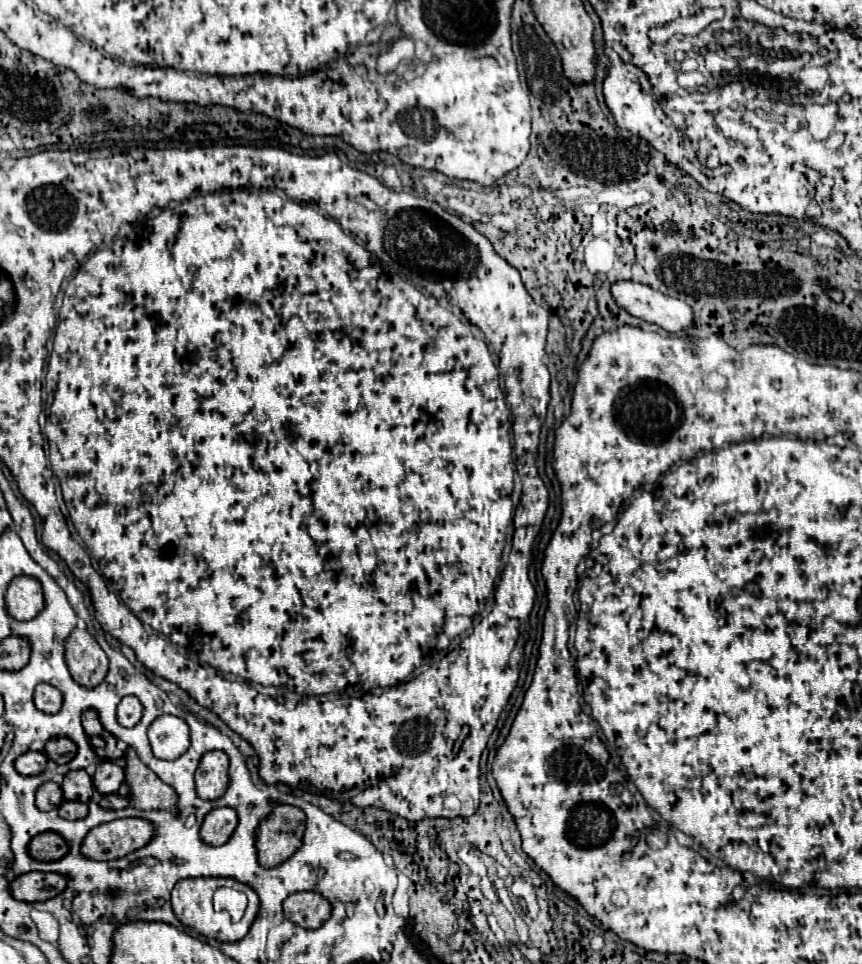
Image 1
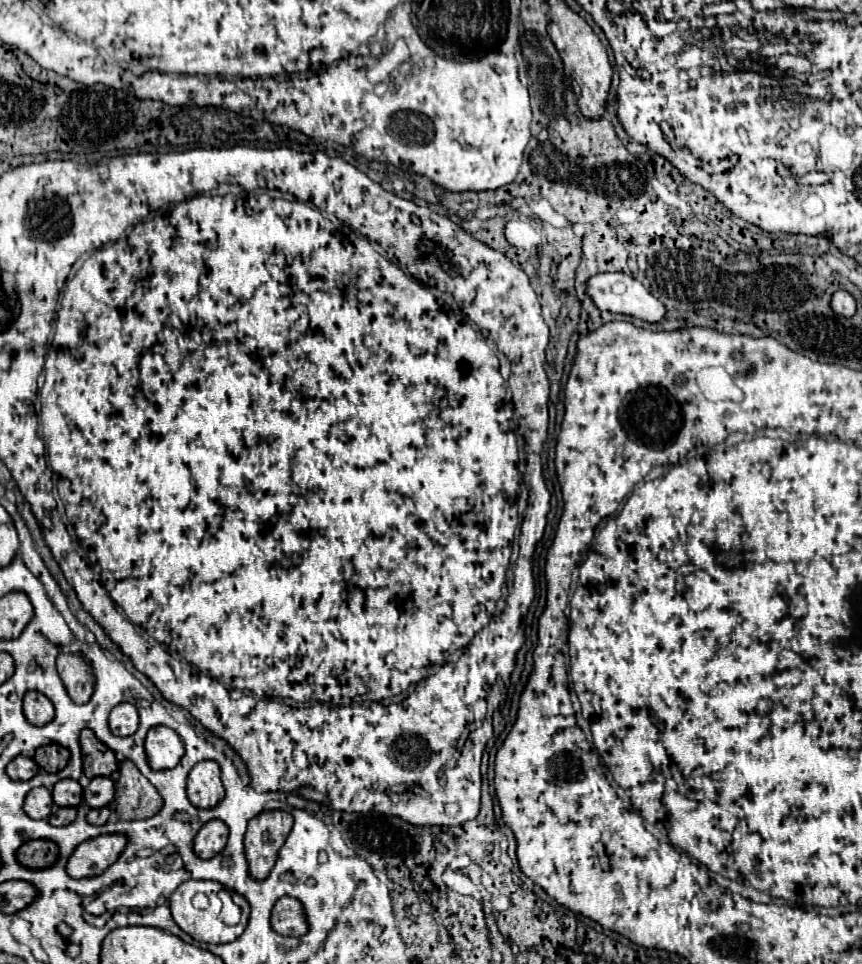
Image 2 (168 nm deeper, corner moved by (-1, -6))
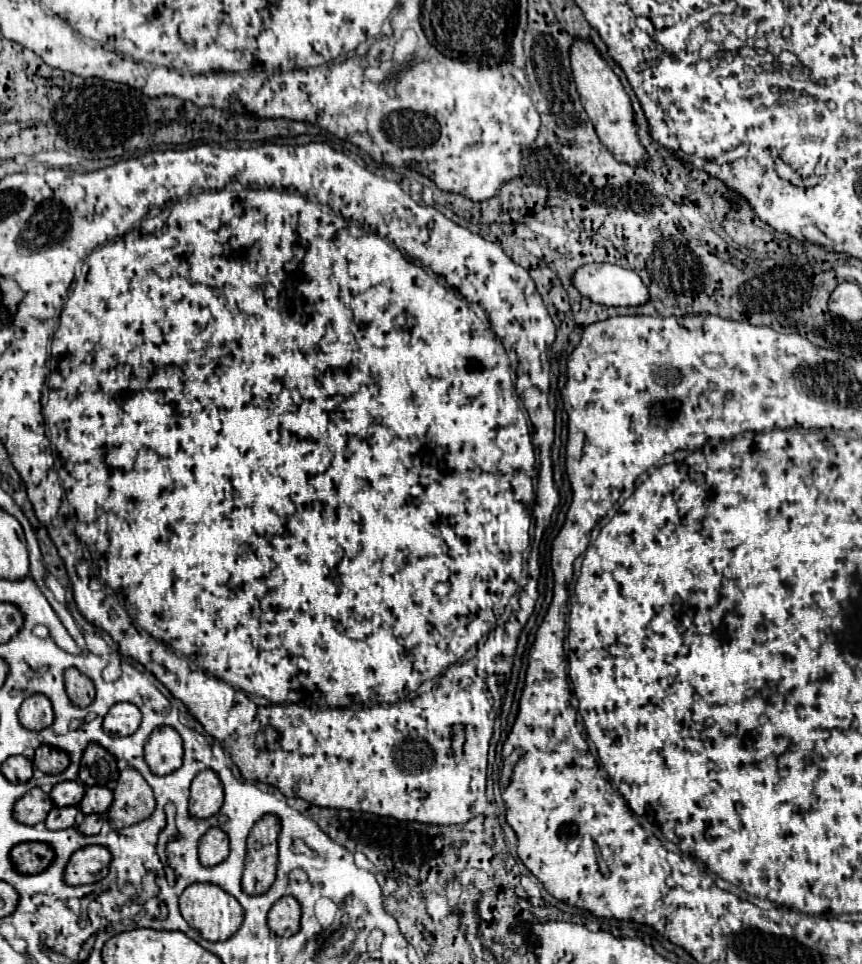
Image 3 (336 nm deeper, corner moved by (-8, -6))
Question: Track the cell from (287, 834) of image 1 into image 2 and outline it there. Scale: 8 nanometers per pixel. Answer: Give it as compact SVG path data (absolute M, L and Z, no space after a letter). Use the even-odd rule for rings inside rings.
M264 811L248 821L244 851L248 859L248 871L256 881L266 879L272 871L292 823L294 819L286 811Z

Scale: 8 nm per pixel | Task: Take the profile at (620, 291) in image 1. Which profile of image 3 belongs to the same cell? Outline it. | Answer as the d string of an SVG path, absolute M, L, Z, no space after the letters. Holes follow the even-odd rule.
M589 263L573 275L577 291L605 307L635 307L649 299L647 285L631 269L611 263Z

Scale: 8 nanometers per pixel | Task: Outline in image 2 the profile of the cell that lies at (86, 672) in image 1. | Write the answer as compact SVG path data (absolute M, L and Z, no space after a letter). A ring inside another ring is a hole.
M60 653L58 675L74 703L86 703L92 697L94 677L90 665L80 653Z

